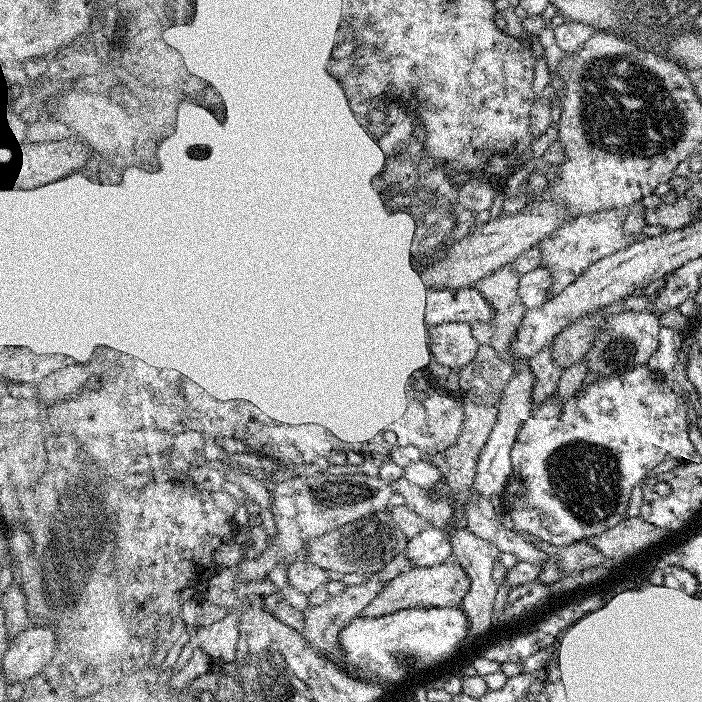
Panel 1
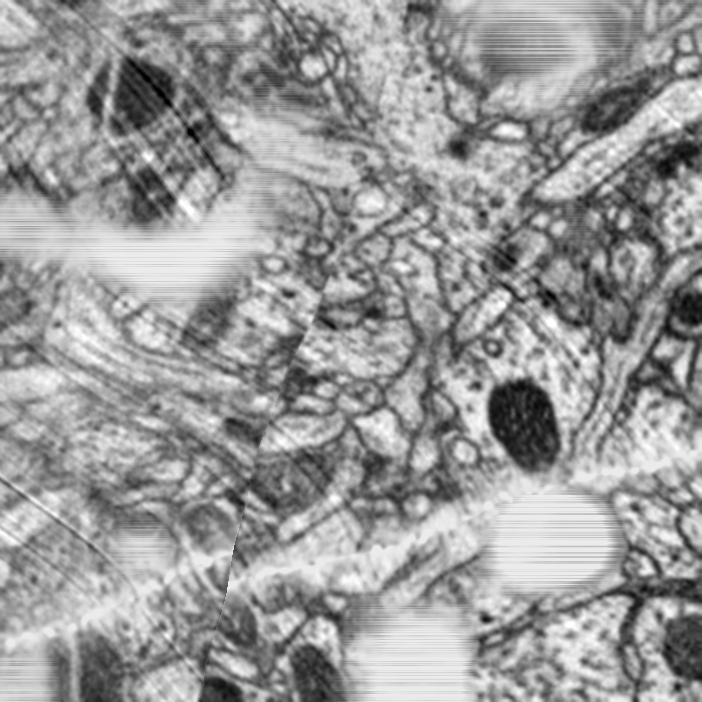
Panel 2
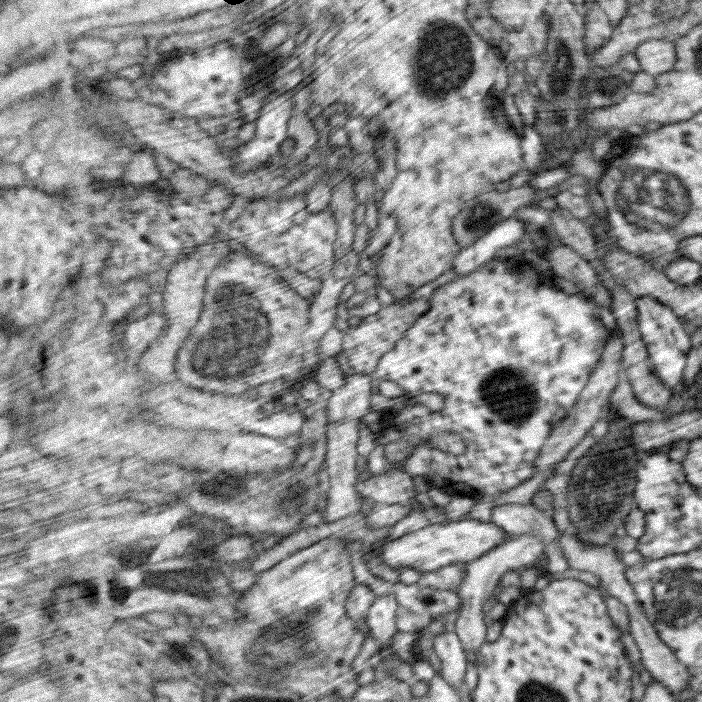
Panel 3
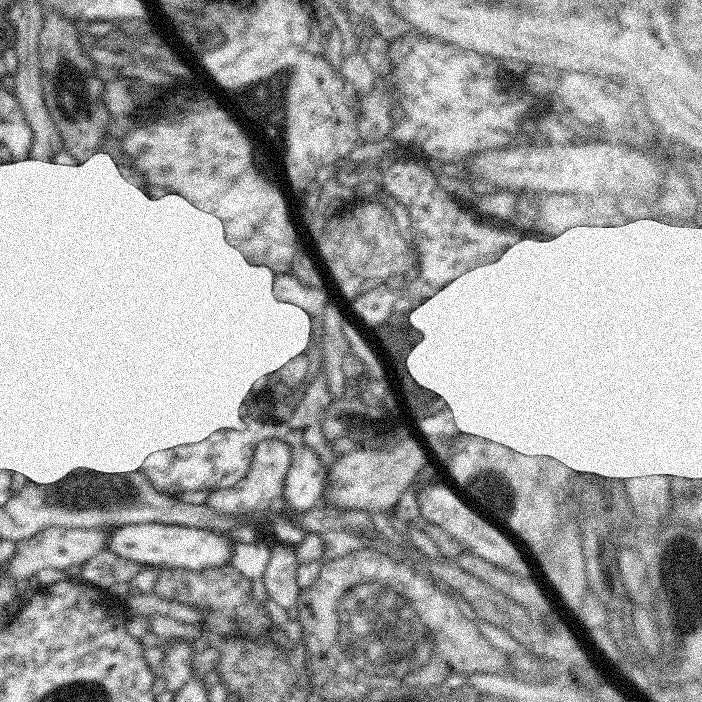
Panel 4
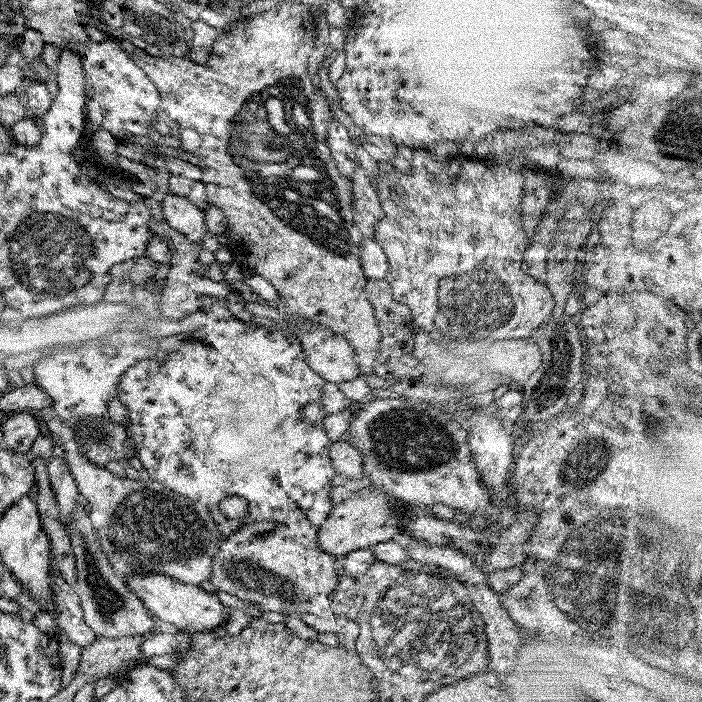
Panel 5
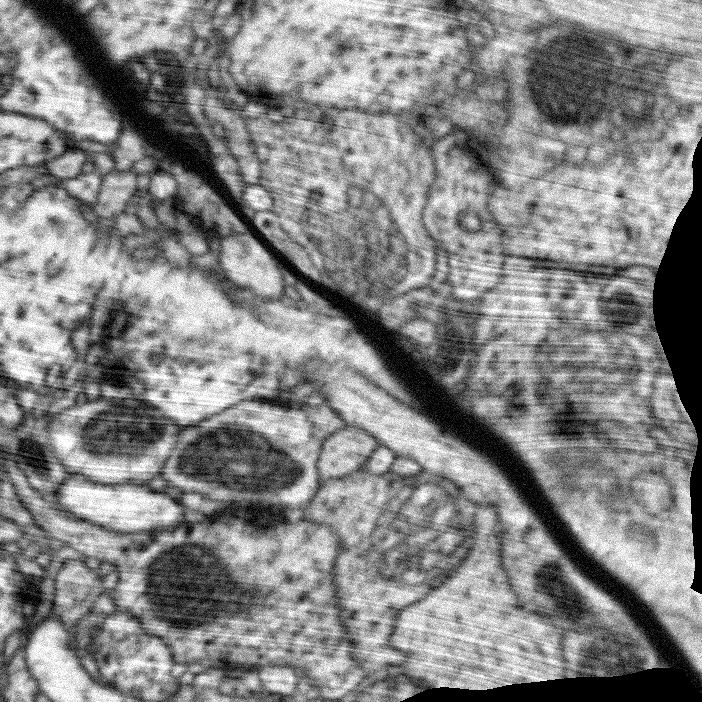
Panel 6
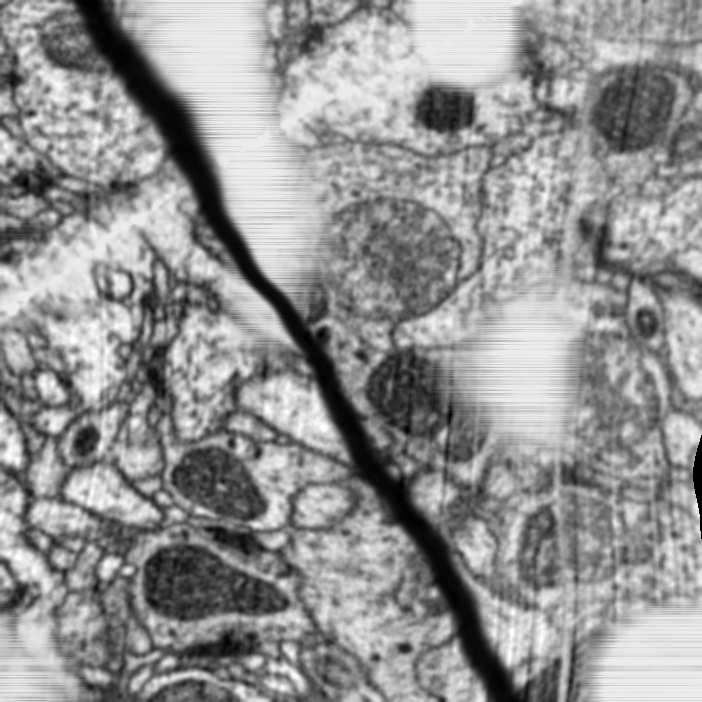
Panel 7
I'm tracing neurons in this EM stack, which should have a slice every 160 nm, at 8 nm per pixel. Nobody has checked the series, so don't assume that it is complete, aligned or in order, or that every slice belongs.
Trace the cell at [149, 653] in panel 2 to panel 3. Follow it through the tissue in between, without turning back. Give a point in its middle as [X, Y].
[183, 696]

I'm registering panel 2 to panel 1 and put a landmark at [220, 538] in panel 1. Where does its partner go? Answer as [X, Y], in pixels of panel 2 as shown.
[179, 454]

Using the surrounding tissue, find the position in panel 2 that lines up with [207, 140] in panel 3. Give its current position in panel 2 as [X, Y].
[239, 96]

